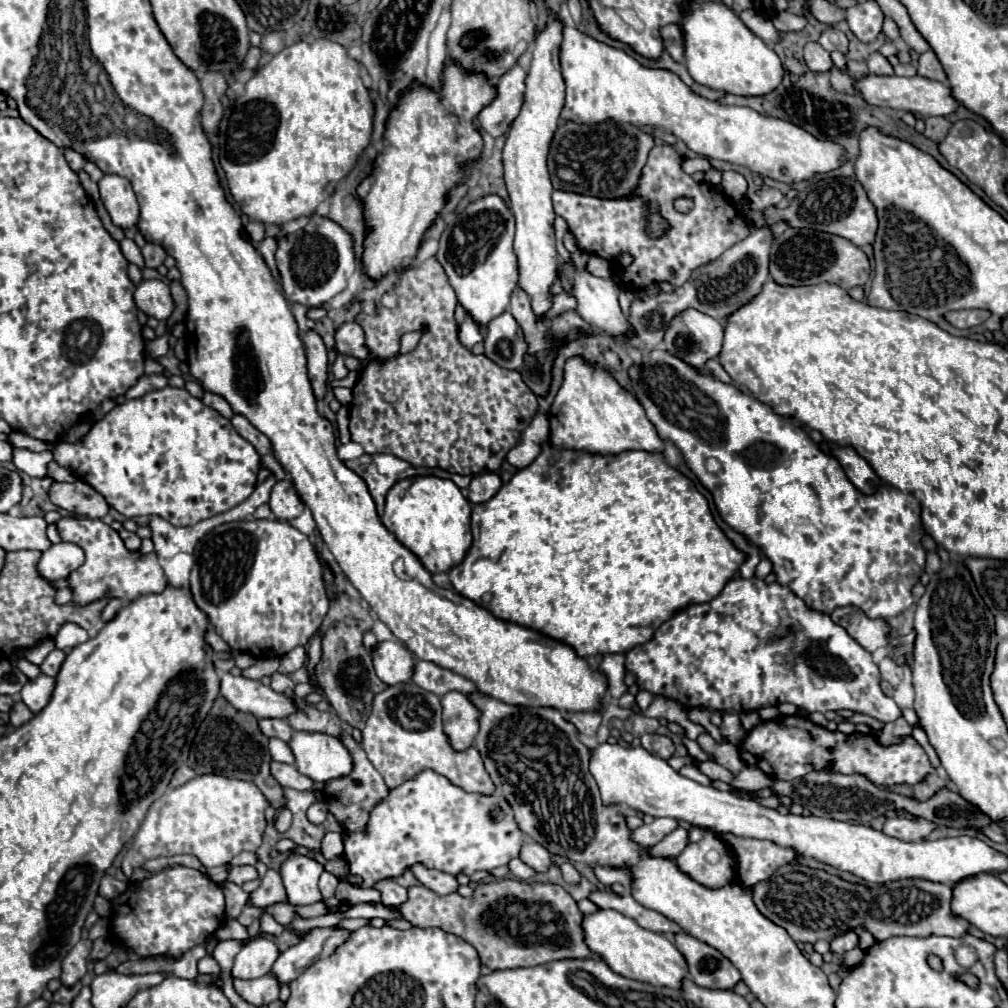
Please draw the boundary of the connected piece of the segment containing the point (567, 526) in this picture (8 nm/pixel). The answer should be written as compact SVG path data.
M546 442L546 444L542 446L540 456L538 456L530 466L518 470L518 472L512 476L512 480L510 480L508 484L504 484L504 486L502 486L502 488L500 488L500 490L498 490L498 492L496 492L488 502L476 504L476 506L472 508L472 536L474 536L474 540L472 540L472 546L468 548L464 560L462 560L460 564L456 564L456 566L452 566L452 568L448 570L448 580L452 582L452 586L456 588L456 592L462 594L462 596L466 596L468 600L476 602L478 606L490 610L494 616L498 616L498 618L502 618L502 620L510 620L510 622L522 624L522 626L526 626L526 628L534 628L534 630L538 630L538 632L542 632L542 634L546 634L546 636L550 636L550 638L554 638L554 640L562 640L562 642L570 644L570 646L578 652L578 656L582 656L582 658L586 658L586 656L594 656L594 654L612 654L612 652L618 654L618 652L628 652L630 648L634 648L634 646L638 646L638 644L644 644L646 640L650 640L650 638L654 636L656 628L658 628L662 622L666 622L666 620L668 620L676 610L682 610L682 608L686 608L686 606L690 606L690 604L710 602L714 596L718 596L718 592L722 592L724 584L726 584L726 582L736 574L736 570L740 568L742 560L746 560L746 556L742 556L742 552L738 552L738 550L734 548L734 544L730 544L730 540L726 540L724 532L716 526L716 522L714 522L714 518L712 518L712 514L710 514L710 508L708 508L706 498L696 490L696 486L694 486L688 478L684 478L676 468L672 468L672 466L664 460L662 454L624 452L624 454L618 454L618 456L596 456L596 454L586 454L586 452L574 452L574 450L556 448L556 446L552 446L550 442Z

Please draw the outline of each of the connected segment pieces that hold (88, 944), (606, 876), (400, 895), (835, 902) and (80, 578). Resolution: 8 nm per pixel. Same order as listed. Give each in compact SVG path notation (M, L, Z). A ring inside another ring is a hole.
M80 940L64 958L62 976L60 976L60 982L64 986L74 986L86 974L86 960L90 950L92 950L92 940Z
M596 866L594 876L598 878L598 882L602 882L606 886L612 886L614 882L620 882L622 886L626 886L630 890L630 872L626 872L626 868L602 868L602 866Z
M390 878L376 882L374 888L382 894L382 902L384 902L386 906L398 908L398 904L402 904L402 900L406 900L406 888L400 886L400 884L396 884L396 882L390 880Z
M786 864L778 868L768 880L756 882L752 886L754 892L754 904L758 910L770 918L774 924L782 926L794 942L810 942L814 944L816 940L830 940L832 936L846 932L846 930L856 930L858 926L866 928L876 940L886 940L890 936L964 936L968 932L970 922L954 916L950 902L952 902L952 884L938 884L938 882L928 882L928 880L896 880L890 884L876 884L872 888L862 886L862 884L850 884L838 876L828 874L826 870L814 870L808 866L800 864Z
M68 516L62 518L56 528L62 542L78 544L86 554L84 564L70 572L66 578L68 586L72 588L72 604L86 606L100 598L134 600L144 594L158 594L168 586L168 578L162 566L158 564L156 552L142 554L140 550L128 550L118 532L102 520L92 520L86 516Z

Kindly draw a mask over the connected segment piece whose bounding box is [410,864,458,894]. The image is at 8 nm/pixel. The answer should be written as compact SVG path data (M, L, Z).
M414 864L410 870L418 878L420 884L424 884L426 888L430 888L438 894L450 894L450 892L456 892L456 888L458 888L456 878L452 874L442 872L442 870L426 868L424 864Z

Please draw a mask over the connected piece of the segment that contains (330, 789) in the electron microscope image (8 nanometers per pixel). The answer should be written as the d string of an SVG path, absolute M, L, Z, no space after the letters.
M342 730L340 742L348 748L348 752L352 756L352 772L346 774L346 776L342 776L342 778L328 780L324 784L324 802L328 806L328 812L336 818L336 822L346 832L362 832L366 828L366 824L368 824L368 818L370 818L372 808L376 804L380 804L388 796L390 788L384 784L380 772L366 758L366 752L362 750L362 746L346 730Z

